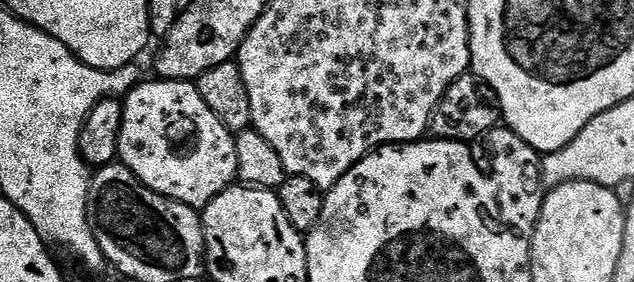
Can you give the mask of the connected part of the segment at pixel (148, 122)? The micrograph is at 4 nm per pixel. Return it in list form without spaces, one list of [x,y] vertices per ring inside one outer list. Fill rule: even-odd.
[[[145,79],[123,97],[124,113],[120,131],[119,163],[124,164],[150,190],[197,210],[237,179],[236,141],[233,133],[218,122],[214,110],[202,102],[195,83],[187,80]]]

